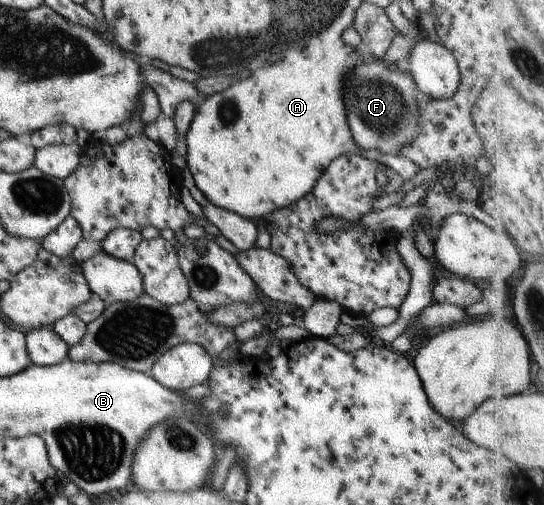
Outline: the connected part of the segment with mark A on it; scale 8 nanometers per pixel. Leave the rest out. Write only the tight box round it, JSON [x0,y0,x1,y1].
[184,38,419,224]

